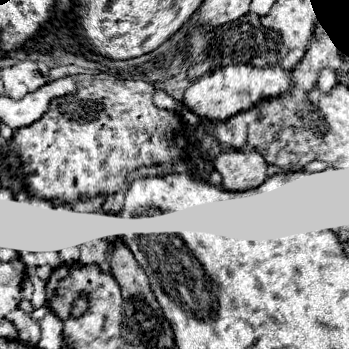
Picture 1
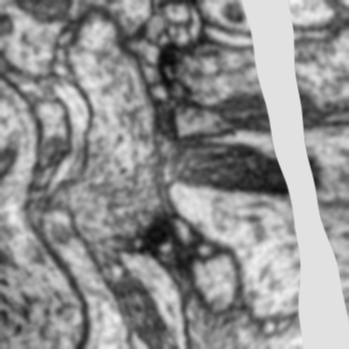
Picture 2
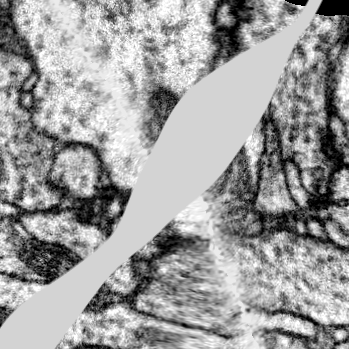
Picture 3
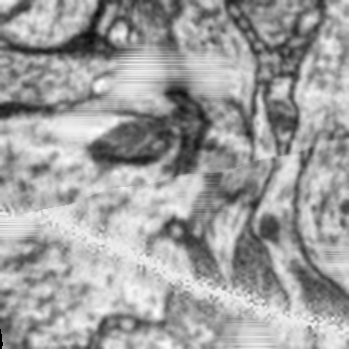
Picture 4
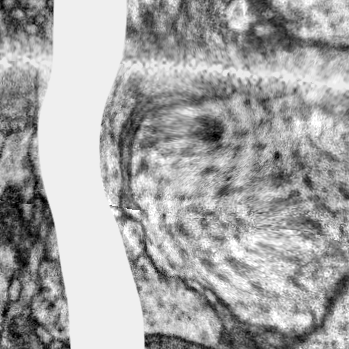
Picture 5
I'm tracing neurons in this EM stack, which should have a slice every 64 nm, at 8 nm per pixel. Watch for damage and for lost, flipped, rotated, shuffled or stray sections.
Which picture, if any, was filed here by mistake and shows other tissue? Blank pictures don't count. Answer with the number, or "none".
none

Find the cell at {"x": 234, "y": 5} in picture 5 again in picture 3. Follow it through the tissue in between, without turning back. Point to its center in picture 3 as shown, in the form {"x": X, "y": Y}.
{"x": 342, "y": 187}

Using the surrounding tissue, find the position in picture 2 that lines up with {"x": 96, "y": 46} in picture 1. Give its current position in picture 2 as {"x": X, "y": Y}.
{"x": 17, "y": 233}

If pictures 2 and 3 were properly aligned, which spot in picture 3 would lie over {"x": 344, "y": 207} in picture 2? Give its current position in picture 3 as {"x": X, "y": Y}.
{"x": 119, "y": 48}

